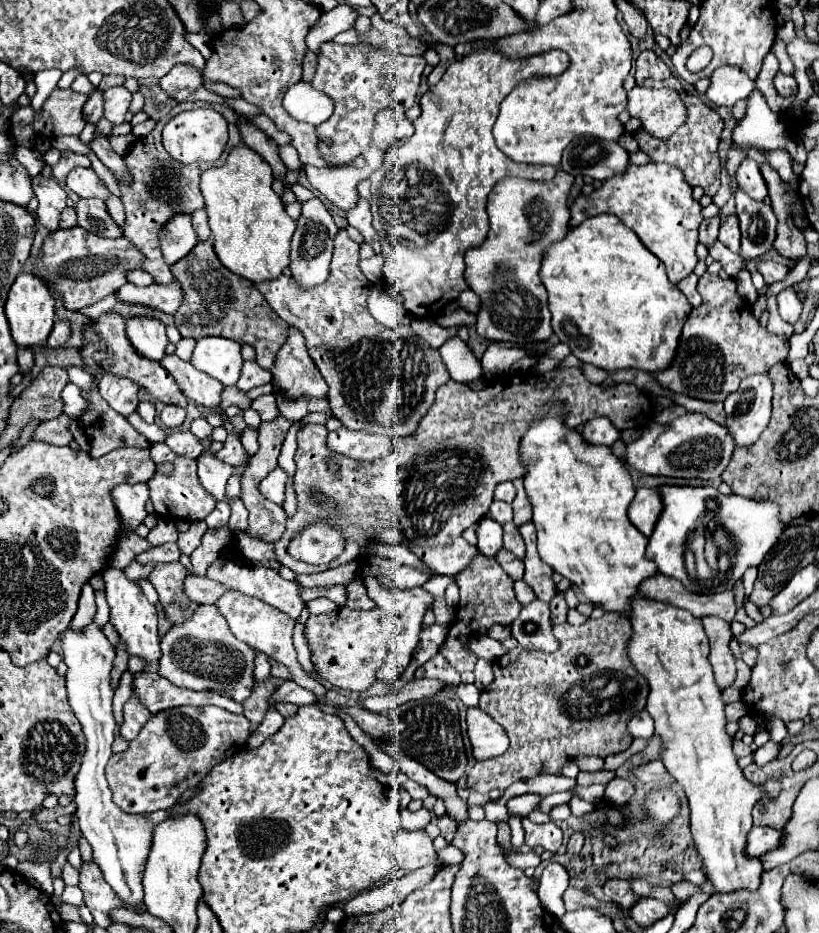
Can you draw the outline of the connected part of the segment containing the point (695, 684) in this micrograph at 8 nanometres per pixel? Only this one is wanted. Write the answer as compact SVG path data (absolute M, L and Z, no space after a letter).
M637 598L633 600L631 626L633 626L633 638L629 644L629 656L631 662L635 662L635 668L647 678L651 686L647 698L647 712L655 720L655 736L661 738L659 760L665 764L667 772L683 786L687 794L691 806L693 840L703 858L703 864L707 866L709 880L713 888L719 892L731 892L739 888L755 890L761 884L763 864L757 858L749 858L743 852L743 842L747 840L747 832L753 826L751 824L753 806L763 798L775 800L781 792L781 784L777 780L775 782L771 780L769 784L757 786L743 776L737 764L737 756L733 752L733 736L729 736L725 730L727 724L725 702L721 698L721 690L715 684L713 670L707 660L709 640L701 620L691 616L691 612L675 608L671 604L655 602L649 598Z

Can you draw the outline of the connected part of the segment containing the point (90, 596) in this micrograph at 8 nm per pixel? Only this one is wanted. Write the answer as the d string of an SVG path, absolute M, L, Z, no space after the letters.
M89 584L83 586L83 592L81 592L81 598L79 598L79 608L77 608L77 614L73 616L71 620L71 630L75 632L81 632L85 630L85 626L89 626L95 618L95 594L93 594L93 588Z

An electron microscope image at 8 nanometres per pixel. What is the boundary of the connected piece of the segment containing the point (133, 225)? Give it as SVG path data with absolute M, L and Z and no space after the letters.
M201 102L177 104L165 118L161 118L157 122L155 130L151 134L147 134L145 138L139 138L133 144L133 148L129 150L129 154L125 156L127 168L131 168L131 174L135 174L135 180L131 186L121 188L123 206L125 206L125 214L127 214L127 220L123 226L123 236L145 256L141 268L153 276L155 284L171 284L173 282L171 270L159 252L159 240L157 240L159 228L163 228L163 220L167 220L167 216L173 216L173 212L191 214L193 210L203 208L203 194L199 190L201 164L191 164L191 166L175 164L175 160L171 160L167 156L167 152L161 144L163 126L179 112L195 110L195 108L201 108Z

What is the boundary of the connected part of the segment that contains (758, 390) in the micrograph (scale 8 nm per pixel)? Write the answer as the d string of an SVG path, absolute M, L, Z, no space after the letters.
M769 374L747 376L739 390L725 400L725 428L737 448L753 446L771 418L773 384Z

